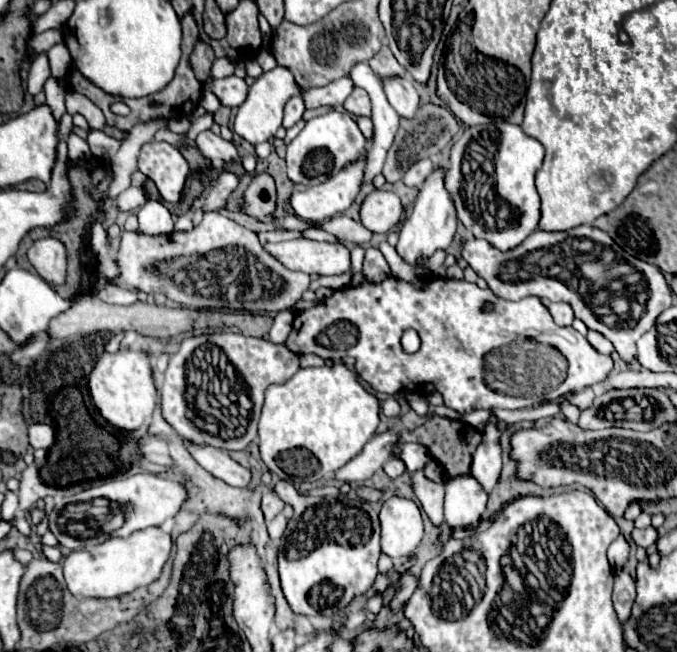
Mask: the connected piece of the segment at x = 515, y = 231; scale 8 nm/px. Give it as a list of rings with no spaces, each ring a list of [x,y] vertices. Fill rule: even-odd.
[[[491,123],[491,125],[465,129],[461,139],[451,149],[451,159],[447,167],[447,189],[451,191],[451,197],[455,199],[459,221],[477,239],[489,241],[499,251],[507,251],[519,245],[527,235],[537,231],[539,195],[535,189],[535,173],[543,165],[543,155],[545,155],[543,145],[537,139],[525,135],[519,125]],[[463,165],[467,165],[467,169],[463,169]],[[495,167],[499,167],[503,175],[515,175],[515,179],[491,179],[491,187],[495,187],[497,197],[505,201],[511,207],[511,211],[517,211],[517,215],[511,215],[511,219],[507,219],[507,227],[487,227],[487,223],[479,223],[479,219],[475,219],[475,211],[471,211],[475,203],[469,203],[471,195],[479,195],[475,187],[481,187],[483,183],[487,183],[483,175],[491,175]]]

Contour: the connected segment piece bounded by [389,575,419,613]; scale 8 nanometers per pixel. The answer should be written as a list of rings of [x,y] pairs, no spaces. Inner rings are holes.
[[[405,575],[403,579],[401,579],[401,583],[399,583],[399,587],[397,587],[397,591],[395,591],[395,597],[393,597],[393,601],[391,601],[391,605],[389,605],[389,609],[391,609],[391,613],[397,613],[399,609],[403,609],[405,607],[405,603],[409,601],[409,597],[415,593],[415,589],[417,589],[417,577],[415,575]]]

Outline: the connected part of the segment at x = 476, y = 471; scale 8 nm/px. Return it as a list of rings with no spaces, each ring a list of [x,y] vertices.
[[[495,415],[489,417],[489,423],[481,429],[481,443],[477,445],[473,453],[473,463],[471,463],[471,475],[485,487],[489,493],[491,487],[499,481],[501,475],[501,465],[503,465],[503,449],[501,449],[501,429],[499,429],[499,419]]]

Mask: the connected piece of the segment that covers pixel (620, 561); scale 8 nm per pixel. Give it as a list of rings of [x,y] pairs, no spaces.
[[[619,535],[611,545],[609,545],[609,551],[607,551],[607,557],[609,557],[609,563],[615,571],[621,571],[629,559],[629,541]]]

